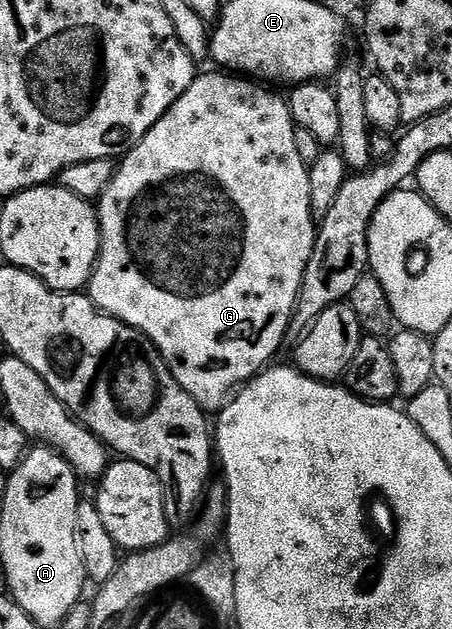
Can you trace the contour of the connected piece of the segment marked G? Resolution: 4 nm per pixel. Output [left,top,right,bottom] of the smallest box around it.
[89,72,317,412]

